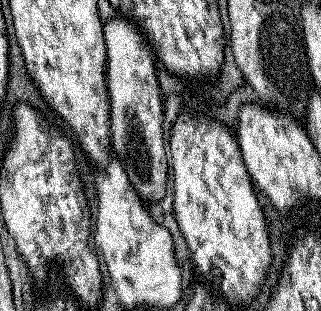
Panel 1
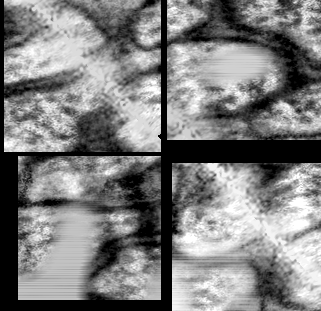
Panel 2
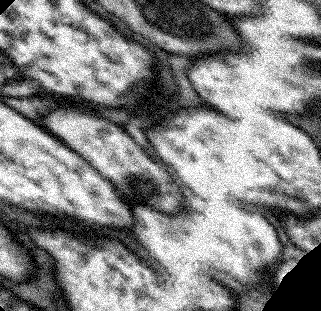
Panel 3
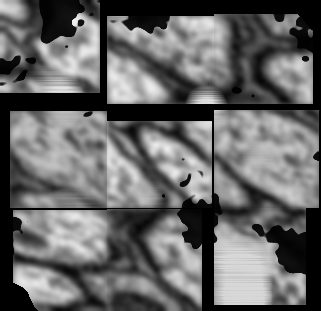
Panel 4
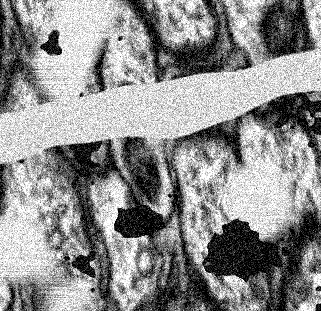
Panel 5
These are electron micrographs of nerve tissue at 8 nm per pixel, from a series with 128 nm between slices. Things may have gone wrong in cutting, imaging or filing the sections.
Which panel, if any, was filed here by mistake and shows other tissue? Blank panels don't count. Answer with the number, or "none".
none

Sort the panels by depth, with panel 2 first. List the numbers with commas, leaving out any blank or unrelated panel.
2, 5, 1, 3, 4

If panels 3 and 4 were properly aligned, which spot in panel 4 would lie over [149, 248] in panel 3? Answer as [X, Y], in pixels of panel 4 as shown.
[169, 89]

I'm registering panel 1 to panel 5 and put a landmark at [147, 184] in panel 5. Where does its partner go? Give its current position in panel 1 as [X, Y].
[145, 164]

